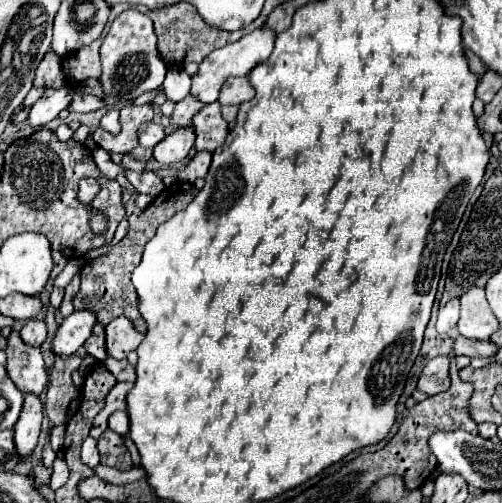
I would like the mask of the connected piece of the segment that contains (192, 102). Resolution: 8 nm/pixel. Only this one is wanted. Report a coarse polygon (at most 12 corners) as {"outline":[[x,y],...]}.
{"outline":[[194,96],[176,102],[170,124],[188,126],[204,104]]}

